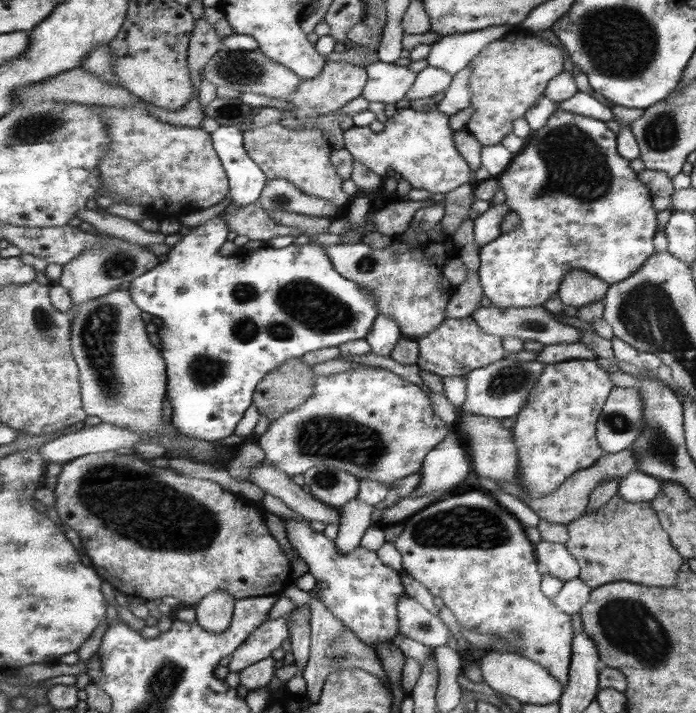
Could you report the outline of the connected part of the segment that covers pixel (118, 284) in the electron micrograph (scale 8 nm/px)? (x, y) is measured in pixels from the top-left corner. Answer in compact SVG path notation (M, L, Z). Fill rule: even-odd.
M106 235L100 238L98 246L86 249L85 253L82 253L77 259L74 259L65 266L65 271L61 278L61 285L65 286L74 297L75 308L73 308L72 312L75 314L75 310L80 305L84 305L85 302L102 298L104 295L119 290L121 287L125 288L130 281L133 281L136 277L140 277L141 274L148 273L159 264L158 255L154 254L150 249L142 248L140 245L122 241L115 237L108 238L108 235Z

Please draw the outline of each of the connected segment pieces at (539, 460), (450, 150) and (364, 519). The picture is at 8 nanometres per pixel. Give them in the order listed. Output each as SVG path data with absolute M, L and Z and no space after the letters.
M570 359L544 365L539 381L528 393L525 405L522 405L522 408L520 408L518 414L515 416L516 424L511 428L518 444L518 459L521 460L521 469L518 470L518 475L521 476L521 481L518 486L520 487L520 491L524 491L525 494L528 495L528 499L548 496L549 494L554 493L554 491L558 491L558 487L564 484L567 479L573 477L573 475L580 470L589 469L590 466L595 465L606 454L597 442L597 422L598 417L601 416L602 409L605 408L606 401L610 397L610 390L613 390L613 388L612 382L610 382L610 378L608 378L608 372L602 370L602 368L596 364L595 359Z
M408 107L396 112L390 119L383 119L384 129L381 132L358 126L342 132L346 150L372 172L383 179L391 175L401 177L414 188L438 194L452 192L462 184L472 181L473 172L452 140L448 115L442 114L436 108L425 108L417 112Z
M358 497L340 509L339 533L335 539L341 554L350 554L359 544L367 528L374 525L374 510Z

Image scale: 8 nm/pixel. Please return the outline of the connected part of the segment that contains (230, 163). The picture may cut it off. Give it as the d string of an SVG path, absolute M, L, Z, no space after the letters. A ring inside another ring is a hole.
M220 125L212 133L212 139L213 146L220 156L226 174L229 177L229 196L232 201L230 201L228 206L235 206L236 208L256 203L268 179L266 178L265 171L253 161L253 157L245 149L243 131L238 129L236 125Z

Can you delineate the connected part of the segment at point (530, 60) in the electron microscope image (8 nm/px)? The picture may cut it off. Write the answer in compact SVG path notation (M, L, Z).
M513 26L500 40L484 47L468 64L471 74L468 80L470 88L470 107L474 108L474 114L467 123L466 129L480 142L482 146L500 144L506 136L512 133L512 122L516 118L526 115L538 100L545 96L549 82L560 73L564 73L564 53L536 33Z

